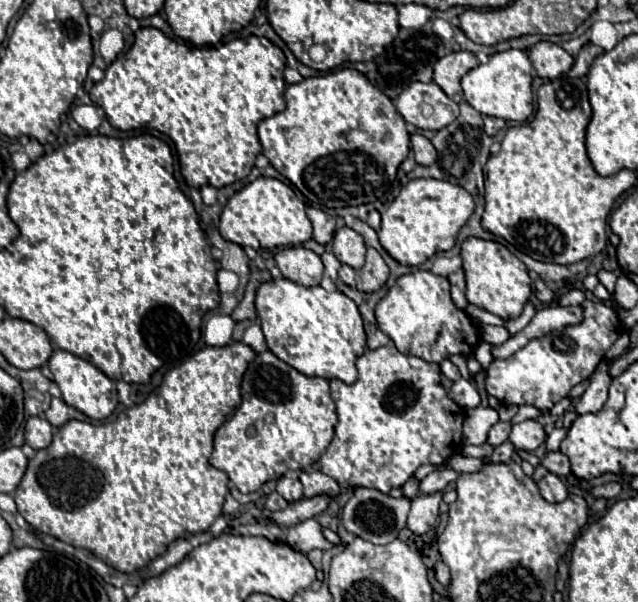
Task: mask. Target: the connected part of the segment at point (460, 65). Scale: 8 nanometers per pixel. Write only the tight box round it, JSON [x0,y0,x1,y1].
[433,51,479,103]

